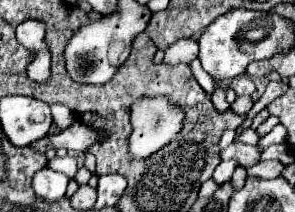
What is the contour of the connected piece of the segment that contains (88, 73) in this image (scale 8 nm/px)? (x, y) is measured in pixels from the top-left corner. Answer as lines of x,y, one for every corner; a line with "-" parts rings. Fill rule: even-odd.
109,16
83,26
65,48
67,72
75,82
105,82
105,34
109,40

